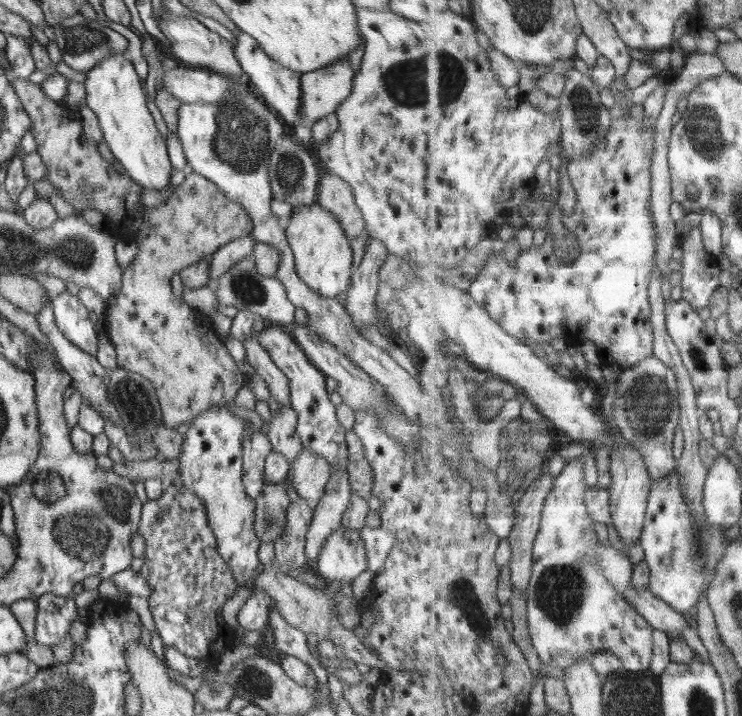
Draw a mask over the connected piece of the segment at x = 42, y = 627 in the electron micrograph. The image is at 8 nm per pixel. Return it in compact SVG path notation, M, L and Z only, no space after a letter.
M50 592L38 596L35 641L38 645L56 646L69 636L72 622L78 618L74 599Z

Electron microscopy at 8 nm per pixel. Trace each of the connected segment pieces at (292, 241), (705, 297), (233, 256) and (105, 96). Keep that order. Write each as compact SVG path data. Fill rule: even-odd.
M316 202L297 205L285 235L293 252L297 275L319 295L336 298L351 285L352 249L339 220Z
M700 226L694 227L684 234L682 247L684 248L684 266L682 267L684 280L682 285L685 286L685 298L692 302L697 309L712 306L710 298L714 296L714 292L722 284L722 266L718 265L717 256L711 250L708 250L705 236Z
M252 234L234 239L212 253L210 267L211 285L215 285L219 276L245 256L252 255L256 243Z
M109 54L94 68L86 72L86 98L98 118L104 142L118 163L141 188L166 192L171 186L171 172L174 168L168 159L166 143L156 128L154 118L146 107L146 95L140 87L140 77L134 65L125 54Z

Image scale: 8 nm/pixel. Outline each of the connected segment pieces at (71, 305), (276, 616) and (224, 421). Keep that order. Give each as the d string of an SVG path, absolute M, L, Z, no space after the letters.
M68 290L52 298L51 305L55 324L62 335L83 352L95 356L98 351L98 338L89 318L88 308Z
M274 604L268 610L268 622L274 634L276 647L282 653L296 657L308 664L314 670L317 683L324 684L324 688L328 689L326 669L311 654L306 634L302 630L288 625Z
M226 406L210 407L198 418L190 422L190 428L184 435L182 453L178 453L180 480L206 507L209 526L217 540L217 549L226 564L234 573L239 586L249 583L251 594L251 578L260 563L256 552L261 540L256 536L253 524L255 521L255 499L248 496L242 482L244 459L242 459L242 435L245 421L233 416Z

